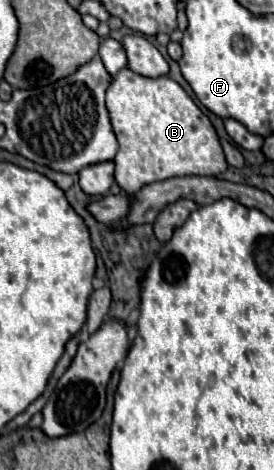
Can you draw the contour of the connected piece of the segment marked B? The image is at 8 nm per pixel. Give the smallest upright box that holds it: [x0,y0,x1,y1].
[106,68,228,194]

